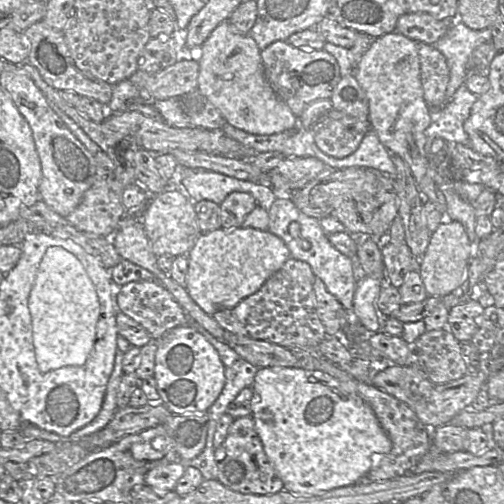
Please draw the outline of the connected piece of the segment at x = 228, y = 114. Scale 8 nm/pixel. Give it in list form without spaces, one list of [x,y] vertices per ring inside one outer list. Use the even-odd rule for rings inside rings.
[[[229,20],[222,22],[198,49],[197,90],[229,124],[247,133],[272,135],[295,129],[298,118],[268,83],[260,52],[250,34],[239,34],[232,28]]]

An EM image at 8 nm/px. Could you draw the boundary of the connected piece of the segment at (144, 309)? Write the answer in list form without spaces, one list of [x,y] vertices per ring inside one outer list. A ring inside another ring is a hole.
[[[132,281],[121,286],[117,301],[120,311],[143,326],[154,340],[161,339],[177,326],[190,323],[187,313],[173,295],[154,281]]]

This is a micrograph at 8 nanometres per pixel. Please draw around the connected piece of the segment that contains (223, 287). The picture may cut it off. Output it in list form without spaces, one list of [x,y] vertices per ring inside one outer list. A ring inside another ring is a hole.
[[[242,226],[200,233],[188,252],[186,290],[206,314],[213,316],[221,309],[237,306],[241,301],[257,292],[274,273],[281,269],[290,257],[290,251],[285,243],[268,230],[261,231]]]

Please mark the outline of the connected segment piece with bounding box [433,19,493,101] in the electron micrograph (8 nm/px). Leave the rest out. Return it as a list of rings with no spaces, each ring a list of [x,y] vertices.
[[[455,19],[446,34],[433,46],[446,58],[450,79],[446,90],[447,101],[467,78],[467,62],[470,55],[478,46],[492,41],[491,29],[473,30]]]

